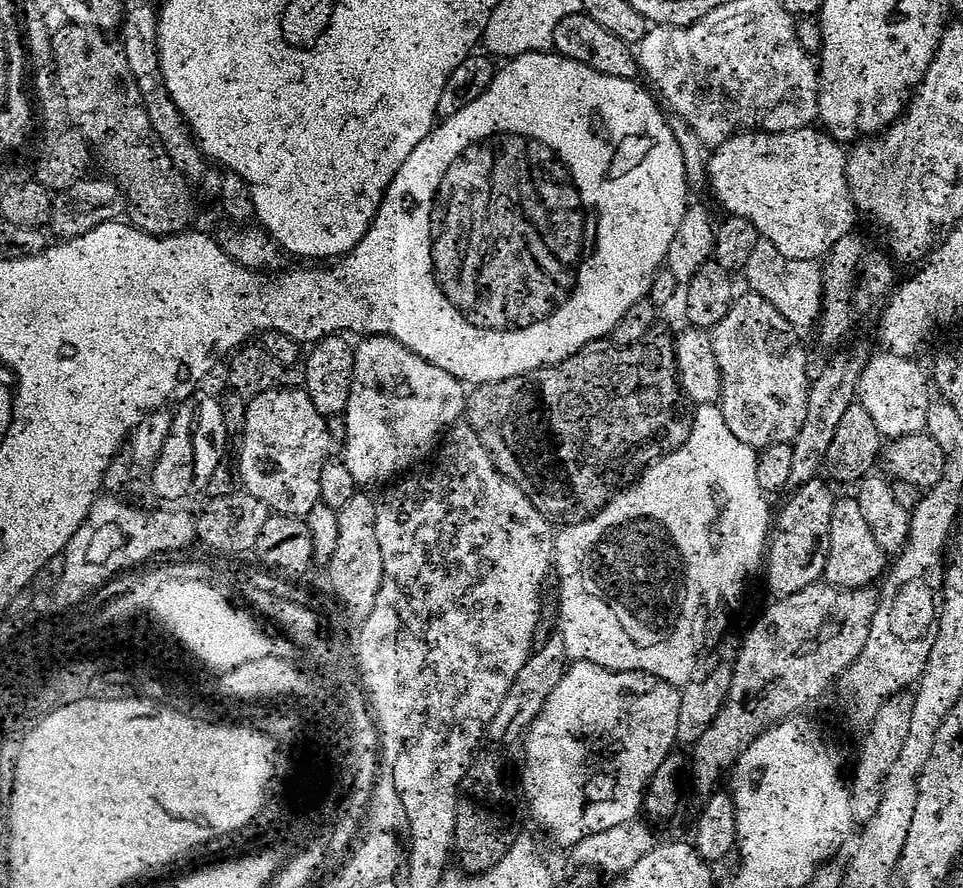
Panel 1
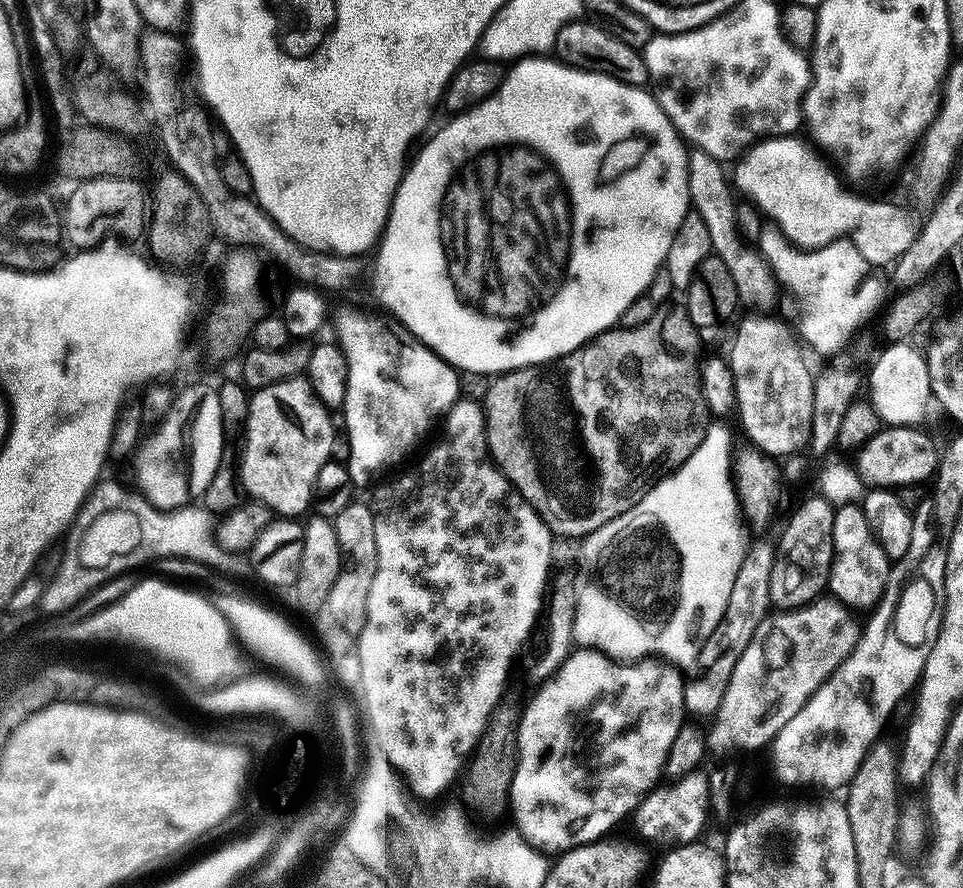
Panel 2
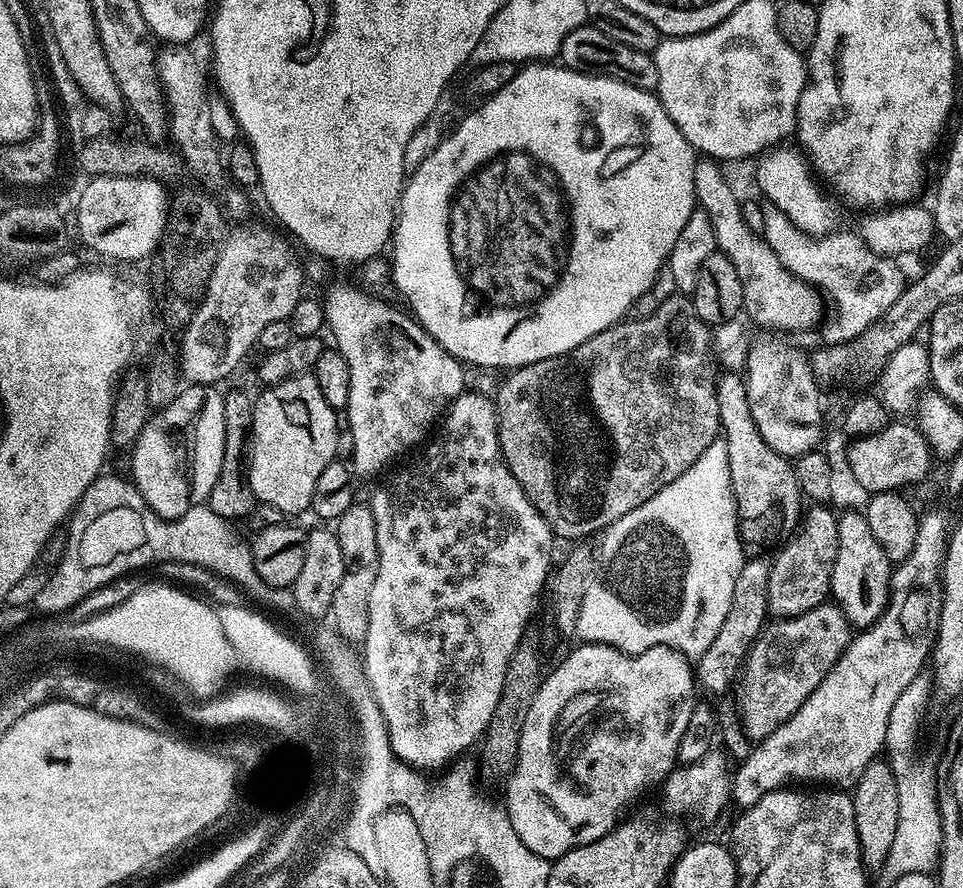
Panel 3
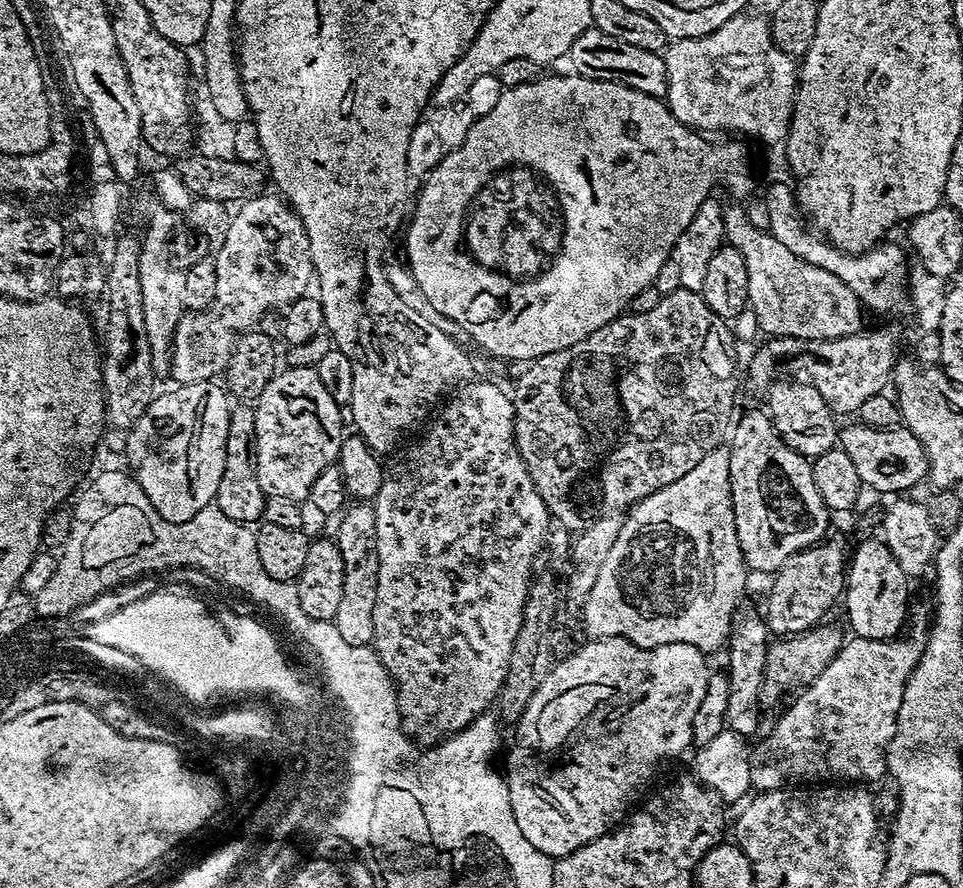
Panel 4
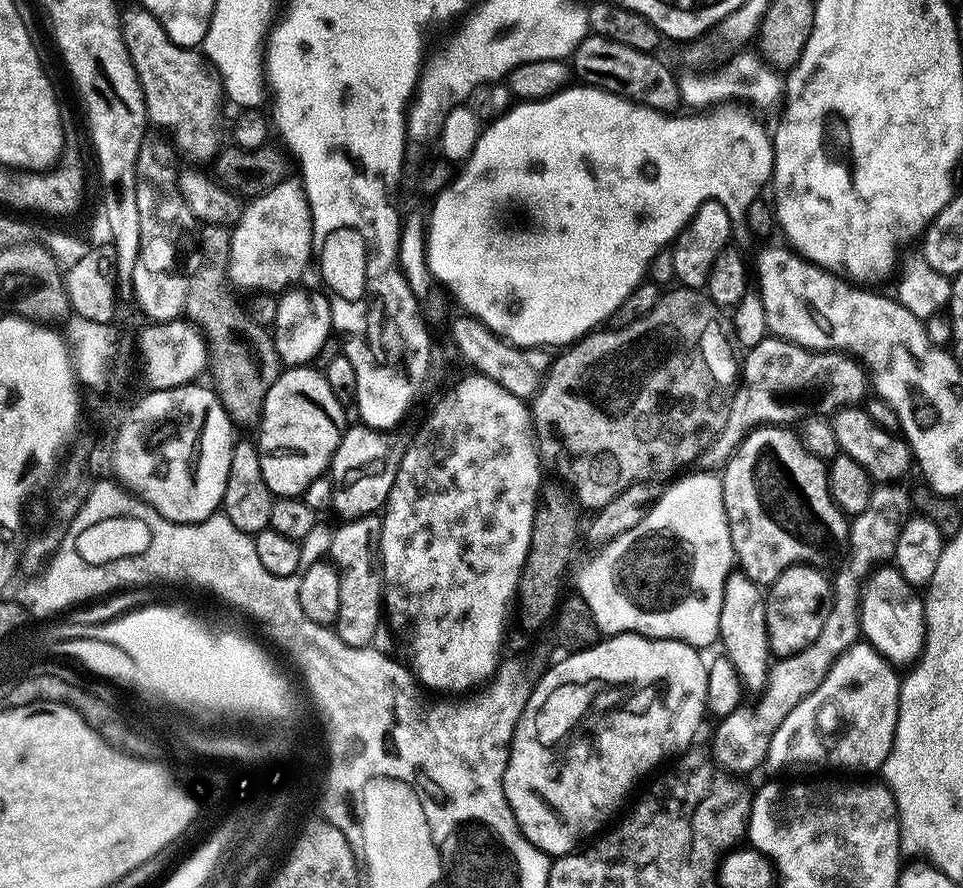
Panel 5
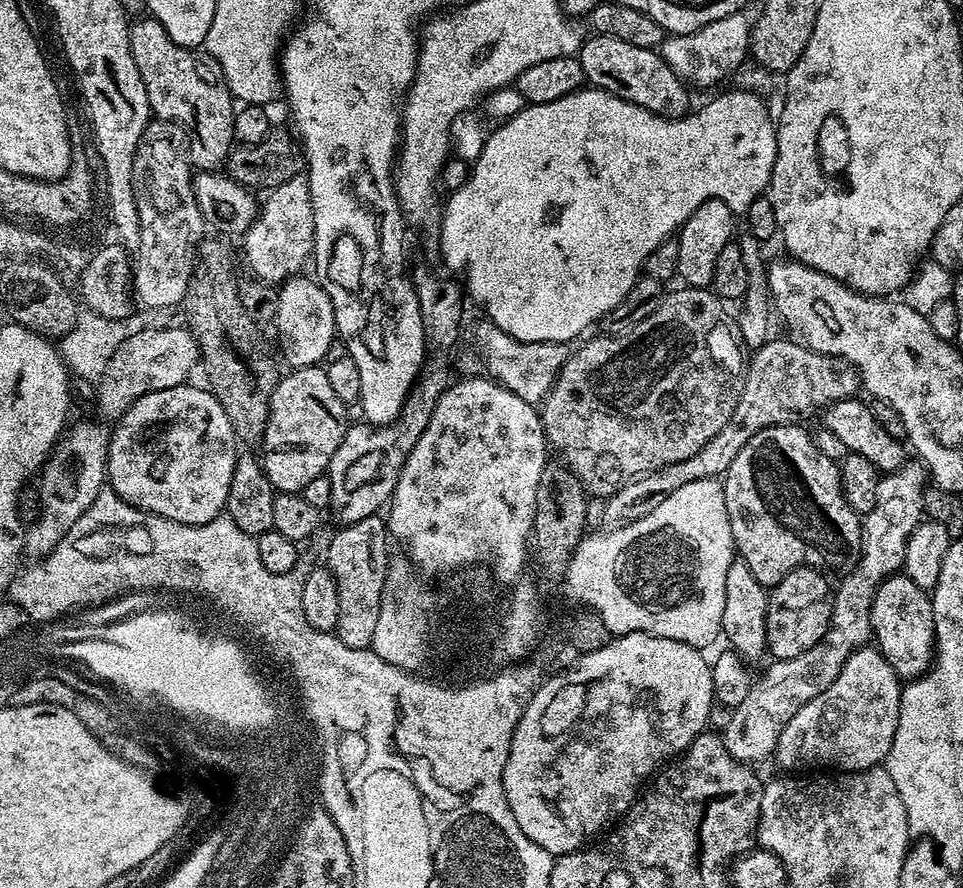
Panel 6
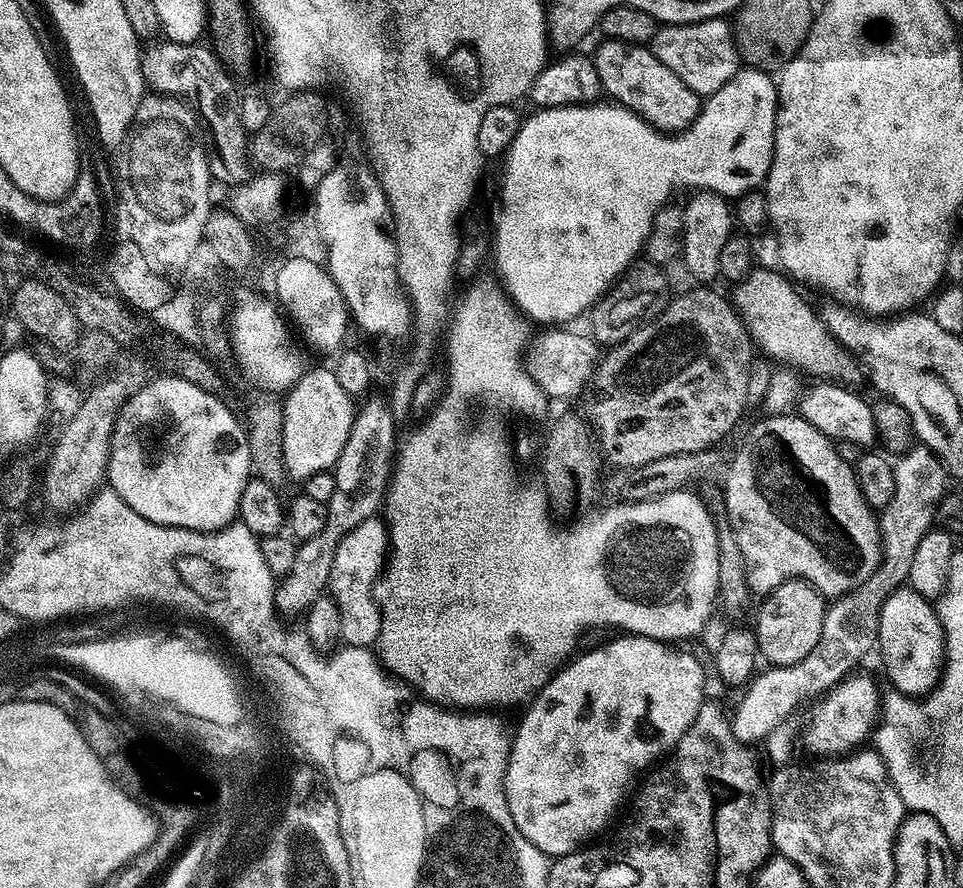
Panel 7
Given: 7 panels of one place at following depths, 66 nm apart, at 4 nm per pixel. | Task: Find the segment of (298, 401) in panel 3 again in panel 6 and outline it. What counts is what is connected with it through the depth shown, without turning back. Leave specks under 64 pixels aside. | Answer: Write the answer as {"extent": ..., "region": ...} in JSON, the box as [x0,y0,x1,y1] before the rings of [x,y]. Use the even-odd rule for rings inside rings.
{"extent":[262,367,350,494],"region":[[[323,367],[297,368],[287,374],[279,377],[270,402],[262,463],[277,493],[300,494],[306,482],[327,473],[330,458],[334,458],[334,450],[338,450],[350,420],[344,417],[346,406],[334,394]]]}

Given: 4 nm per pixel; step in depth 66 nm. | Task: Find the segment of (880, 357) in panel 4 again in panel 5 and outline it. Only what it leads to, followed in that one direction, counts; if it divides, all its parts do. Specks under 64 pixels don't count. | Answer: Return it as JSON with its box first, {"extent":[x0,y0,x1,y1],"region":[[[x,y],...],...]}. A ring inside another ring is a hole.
{"extent":[698,334,870,469],"region":[[[768,334],[743,355],[742,371],[738,376],[736,390],[732,393],[726,426],[722,426],[722,434],[718,434],[718,438],[700,456],[698,464],[701,469],[723,469],[740,443],[756,428],[791,425],[791,420],[796,416],[792,409],[792,399],[799,392],[813,396],[821,408],[817,409],[824,414],[857,407],[870,392],[870,376],[865,365],[855,355],[846,352],[815,352],[813,348],[803,348]]]}

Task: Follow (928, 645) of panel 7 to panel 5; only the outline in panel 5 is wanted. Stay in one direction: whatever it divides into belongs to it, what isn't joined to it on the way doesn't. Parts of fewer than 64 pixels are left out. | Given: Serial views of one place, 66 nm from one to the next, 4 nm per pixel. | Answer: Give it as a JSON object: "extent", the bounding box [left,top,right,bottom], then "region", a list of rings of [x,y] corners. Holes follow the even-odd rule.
{"extent":[860,566,925,665],"region":[[[880,566],[868,573],[860,593],[860,630],[863,639],[893,665],[911,665],[921,659],[925,642],[924,602],[921,593],[902,578],[895,566]]]}

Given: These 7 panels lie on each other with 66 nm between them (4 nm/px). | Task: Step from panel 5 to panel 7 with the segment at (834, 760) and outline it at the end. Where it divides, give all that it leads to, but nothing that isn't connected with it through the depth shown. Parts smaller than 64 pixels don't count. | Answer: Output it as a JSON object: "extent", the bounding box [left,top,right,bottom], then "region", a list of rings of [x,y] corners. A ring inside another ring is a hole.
{"extent":[804,674,882,758],"region":[[[849,674],[835,684],[830,691],[825,692],[811,705],[812,717],[808,720],[808,725],[804,728],[804,748],[808,752],[813,752],[816,758],[837,758],[845,754],[855,753],[861,747],[864,739],[871,737],[878,727],[878,721],[882,716],[882,695],[880,688],[868,676],[856,676]]]}

